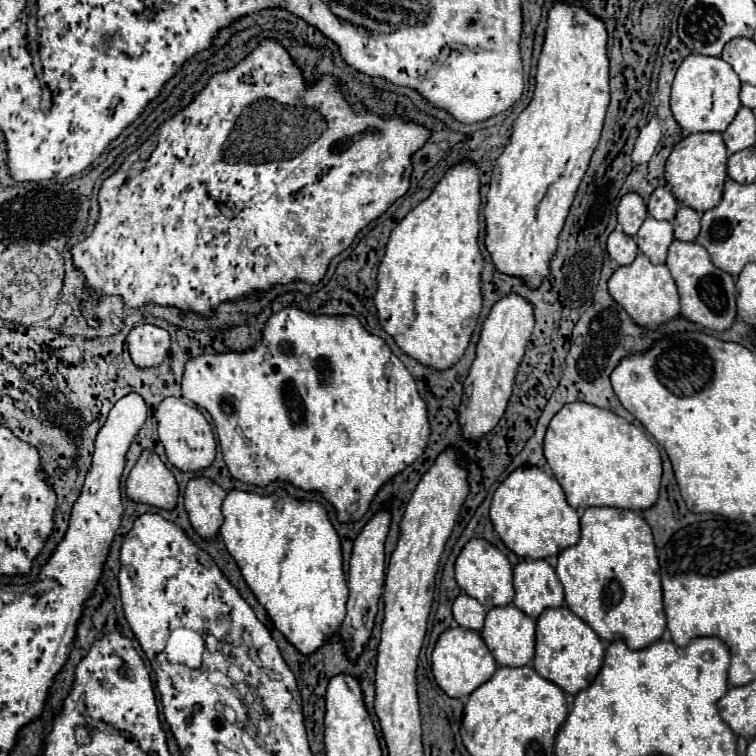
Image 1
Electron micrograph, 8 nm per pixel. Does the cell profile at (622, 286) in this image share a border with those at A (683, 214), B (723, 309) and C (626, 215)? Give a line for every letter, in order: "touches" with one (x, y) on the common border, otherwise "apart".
A: apart
B: touches (676, 287)
C: apart

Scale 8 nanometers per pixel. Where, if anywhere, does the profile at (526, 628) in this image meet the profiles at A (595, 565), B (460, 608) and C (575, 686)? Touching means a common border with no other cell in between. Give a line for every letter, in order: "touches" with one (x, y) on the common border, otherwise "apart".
A: apart
B: touches (484, 621)
C: touches (535, 641)

